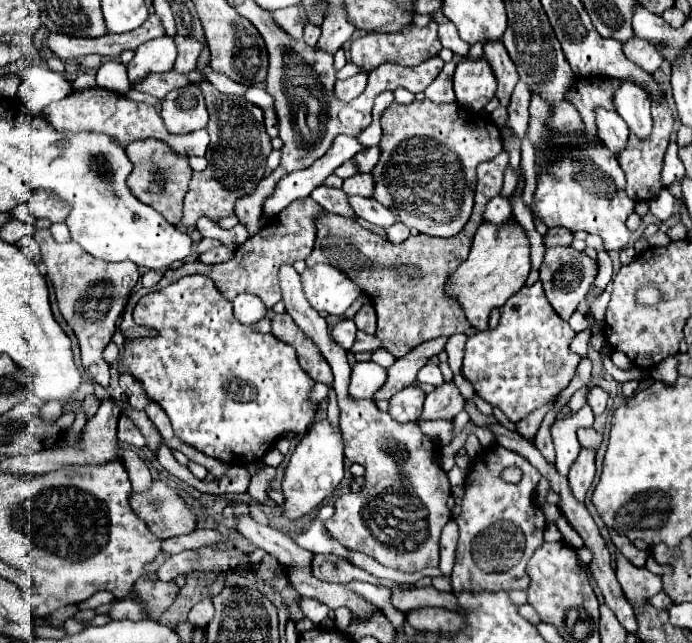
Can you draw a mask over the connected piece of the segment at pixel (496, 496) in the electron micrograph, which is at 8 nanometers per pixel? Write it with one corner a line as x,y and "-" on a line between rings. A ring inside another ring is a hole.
492,445
488,449
482,449
474,459
472,459
472,467
468,471
466,477
466,493
462,499
462,513
456,517
456,525
458,525
458,547
456,547
456,565
454,565
454,573
452,573
452,585
454,585
454,593
460,591
512,591
512,589
520,589
520,581
528,581
526,575
526,563
532,557
532,553
536,551
536,547
540,547
544,543
542,535
546,529
546,517
542,513
542,509
536,505
534,501
534,493
540,481
540,473
536,467
532,467
528,461
524,461
524,457
520,457
514,451
508,451
500,445
-
510,465
518,465
524,471
524,477
520,483
510,485
504,483
500,479
500,471
504,467

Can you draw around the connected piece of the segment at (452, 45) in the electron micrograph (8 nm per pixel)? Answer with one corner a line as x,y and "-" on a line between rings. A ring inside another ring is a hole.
446,21
446,23
440,25
438,37
440,37
442,47
448,47
452,53
456,53
456,55
460,55
460,57
464,57
464,55
468,53
468,49
470,49
470,45
464,43
464,41
458,37
458,29
456,29
456,25
452,25
450,21

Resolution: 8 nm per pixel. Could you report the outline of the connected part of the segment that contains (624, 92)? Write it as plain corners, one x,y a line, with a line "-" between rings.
618,79
620,85
616,89
614,105
618,115
628,123
628,129
638,137
648,137
652,131
652,117
650,117
650,103
648,93
640,89
634,81

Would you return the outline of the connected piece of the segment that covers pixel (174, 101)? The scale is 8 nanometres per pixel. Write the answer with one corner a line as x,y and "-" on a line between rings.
198,85
170,91
160,105
160,117
168,133
174,135
204,129
208,123
208,111

